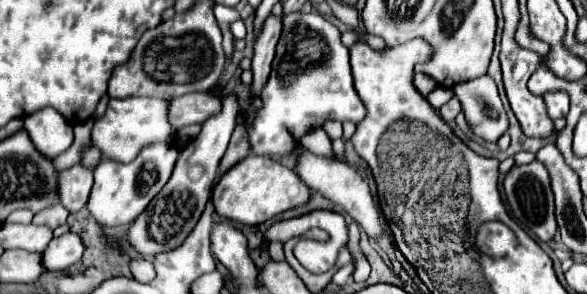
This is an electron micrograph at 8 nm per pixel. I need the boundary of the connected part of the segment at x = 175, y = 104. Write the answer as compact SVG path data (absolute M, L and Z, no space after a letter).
M188 93L180 99L172 99L170 123L180 129L192 123L204 123L208 117L216 115L222 107L222 95L216 93Z

